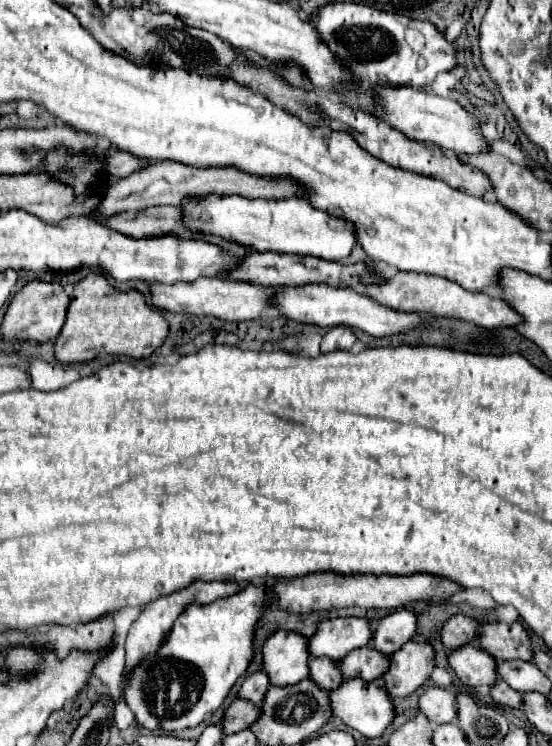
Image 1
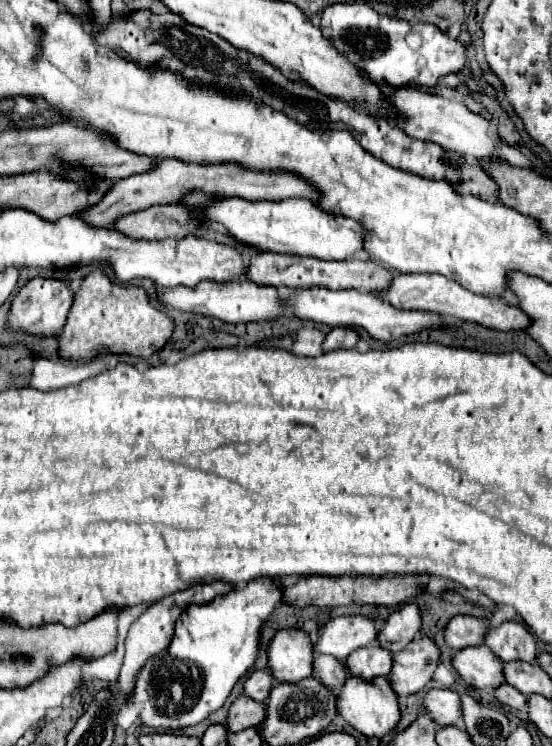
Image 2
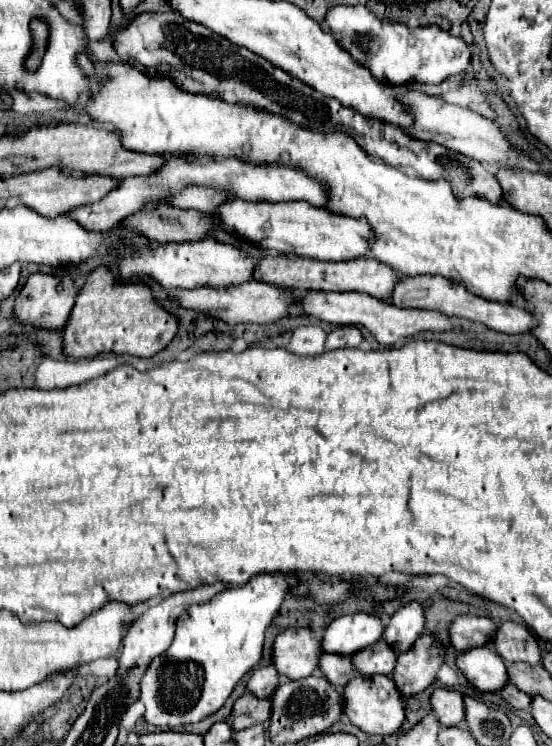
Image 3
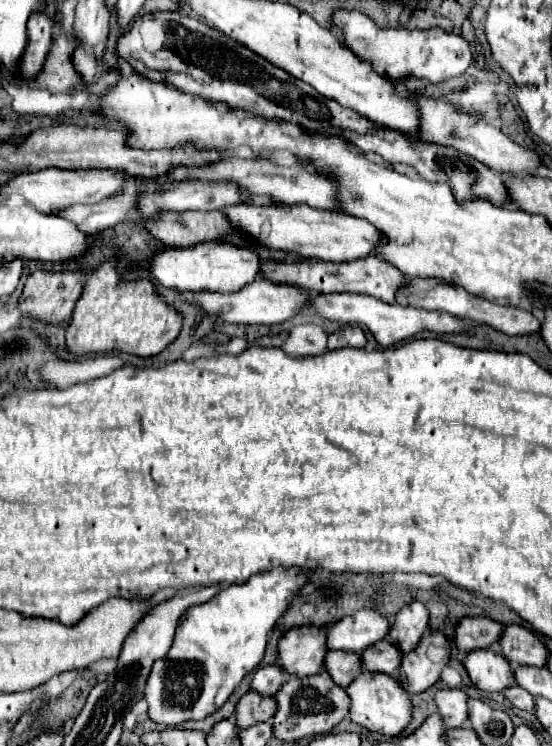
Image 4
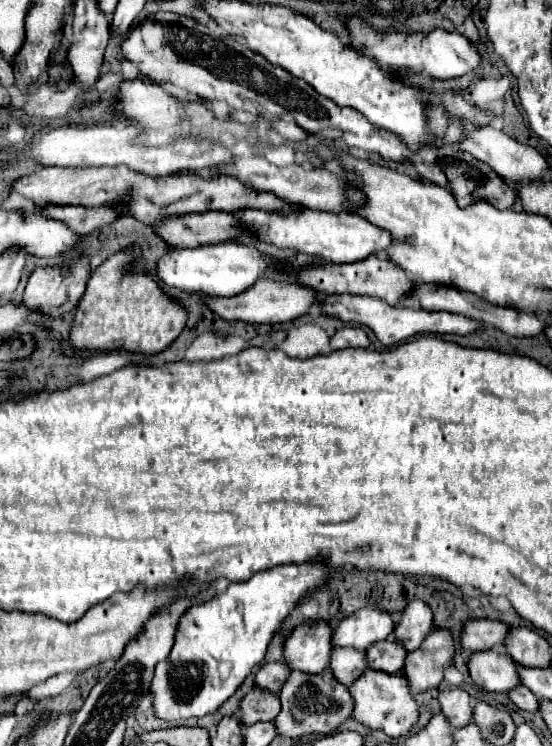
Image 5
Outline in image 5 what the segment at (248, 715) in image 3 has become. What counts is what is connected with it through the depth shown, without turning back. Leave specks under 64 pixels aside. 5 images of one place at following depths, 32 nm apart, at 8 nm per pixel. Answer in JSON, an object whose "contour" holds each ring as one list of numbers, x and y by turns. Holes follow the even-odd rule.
{"contour":[[250,690,240,702,240,724,252,726,256,722,272,722,280,712,280,700,266,690]]}

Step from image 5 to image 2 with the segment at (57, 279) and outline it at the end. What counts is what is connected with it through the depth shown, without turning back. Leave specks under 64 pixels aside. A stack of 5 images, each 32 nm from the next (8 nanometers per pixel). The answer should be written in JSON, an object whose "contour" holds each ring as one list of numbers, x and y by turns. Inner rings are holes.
{"contour":[[32,278,12,300,8,318,6,318,6,330,32,334,32,336,58,336,62,332,62,326,66,324,66,316,70,312,74,294,70,290,68,282,62,280,46,280,46,278]]}

